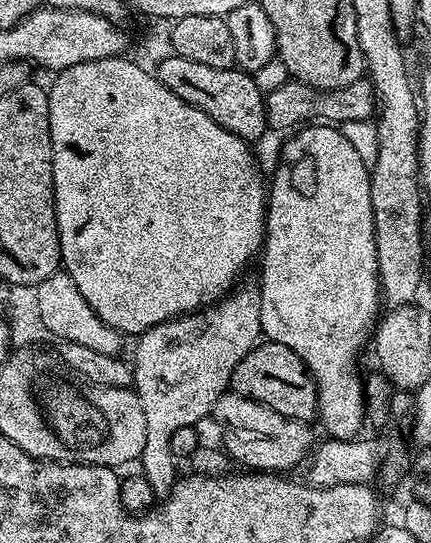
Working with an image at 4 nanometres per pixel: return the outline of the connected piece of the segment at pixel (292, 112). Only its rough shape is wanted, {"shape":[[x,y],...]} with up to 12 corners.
{"shape":[[289,78],[266,93],[268,129],[371,120],[367,78],[317,90]]}

